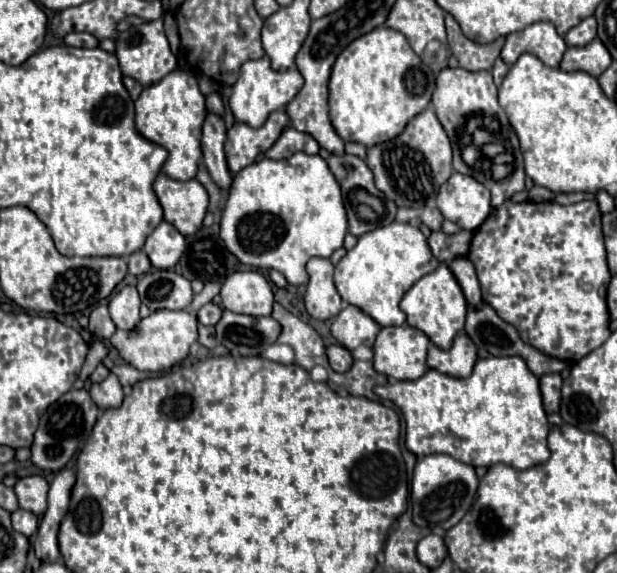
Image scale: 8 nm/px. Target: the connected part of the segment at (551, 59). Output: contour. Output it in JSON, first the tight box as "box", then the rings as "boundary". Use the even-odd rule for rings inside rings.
{"box":[501,21,567,67],"boundary":[[[539,21],[523,31],[511,33],[505,41],[505,47],[501,51],[501,59],[507,61],[507,65],[513,65],[519,55],[531,53],[539,57],[549,67],[559,67],[563,53],[567,51],[567,45],[561,35],[557,35],[555,25],[549,21]]]}

